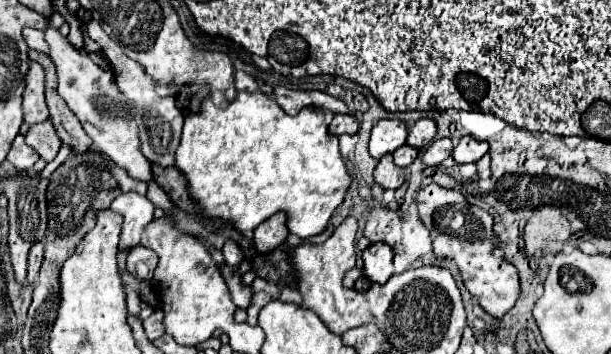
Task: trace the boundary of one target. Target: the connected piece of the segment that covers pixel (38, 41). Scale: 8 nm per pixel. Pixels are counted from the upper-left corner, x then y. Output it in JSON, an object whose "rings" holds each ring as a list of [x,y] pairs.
{"rings":[[[25,27],[25,29],[23,29],[23,39],[25,39],[25,43],[29,45],[29,49],[47,53],[47,43],[45,43],[45,39],[43,39],[43,31],[41,31],[41,29]]]}

